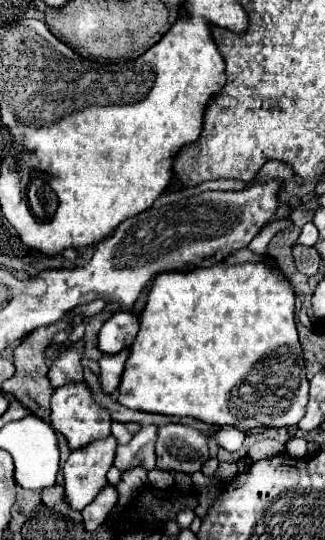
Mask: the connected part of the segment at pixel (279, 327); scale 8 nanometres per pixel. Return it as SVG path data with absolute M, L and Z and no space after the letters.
M275 259L259 261L259 263L241 263L241 265L227 265L217 263L213 267L197 267L191 271L169 271L161 273L151 287L147 307L143 311L143 321L139 335L135 337L131 345L131 355L127 359L121 385L119 385L119 403L137 409L137 411L149 411L149 413L163 413L163 415L177 415L177 417L197 417L205 423L215 423L215 425L233 425L237 429L253 429L259 425L273 425L273 427L287 427L287 425L297 425L301 417L305 415L305 405L307 405L307 393L309 393L309 381L305 377L305 361L303 361L303 351L301 343L297 337L297 327L295 327L295 289L287 275L277 267Z

